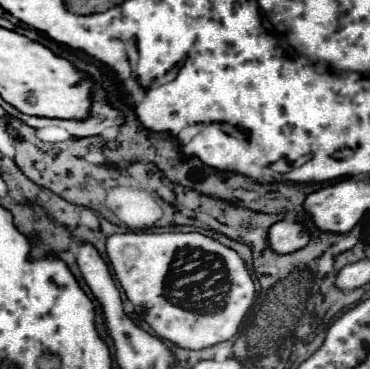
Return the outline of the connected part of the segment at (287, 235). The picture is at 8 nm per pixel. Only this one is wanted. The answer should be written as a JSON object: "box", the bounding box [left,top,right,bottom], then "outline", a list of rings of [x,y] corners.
{"box":[269,219,309,253],"outline":[[[295,219],[277,221],[269,229],[269,243],[275,253],[293,253],[309,243],[309,229]]]}

